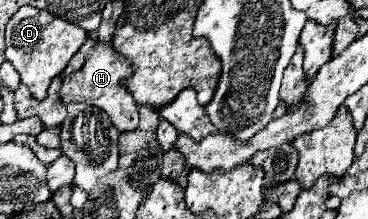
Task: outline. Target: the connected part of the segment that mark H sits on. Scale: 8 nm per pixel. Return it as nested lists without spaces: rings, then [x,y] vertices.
[[[99,41],[95,43],[93,51],[87,55],[85,65],[71,75],[65,77],[61,87],[61,101],[63,103],[79,103],[85,101],[89,105],[95,105],[103,109],[111,123],[119,131],[133,131],[139,125],[139,115],[137,115],[137,103],[133,95],[127,91],[127,87],[122,81],[133,75],[131,62],[113,51],[111,45],[103,47]]]

